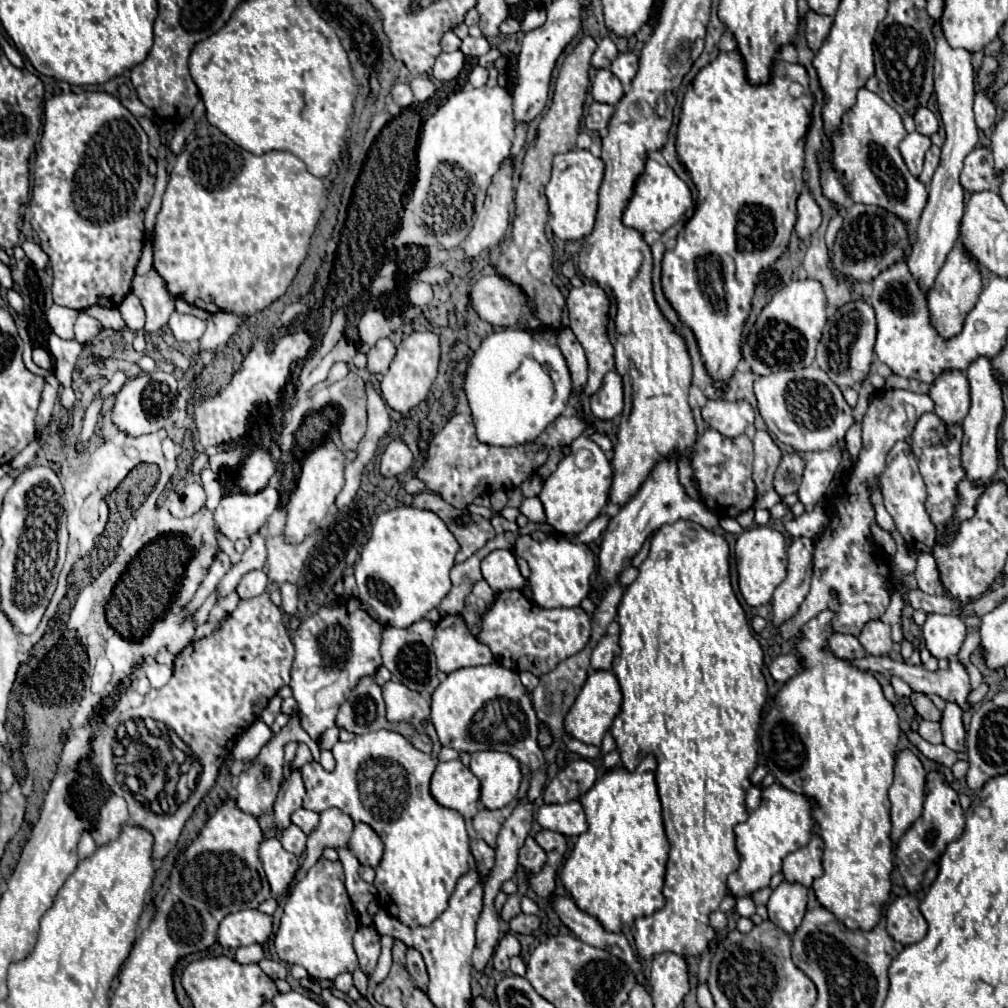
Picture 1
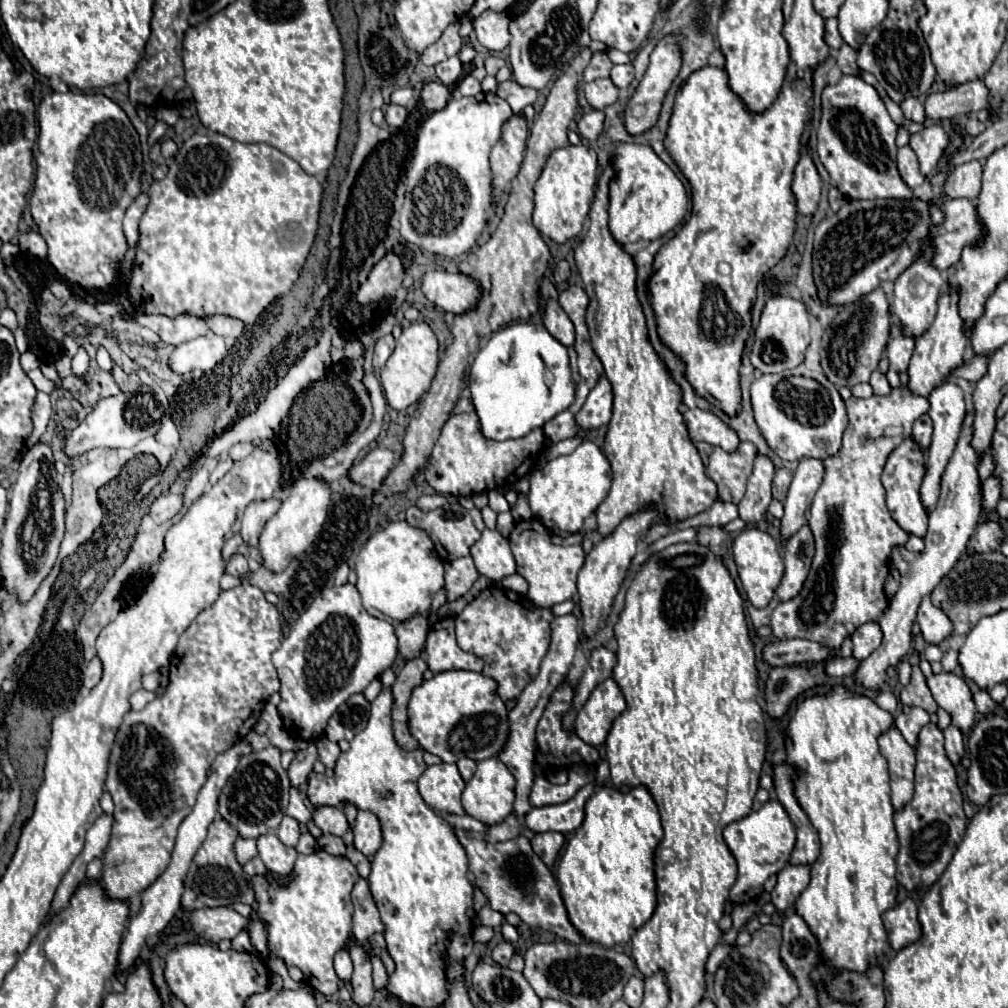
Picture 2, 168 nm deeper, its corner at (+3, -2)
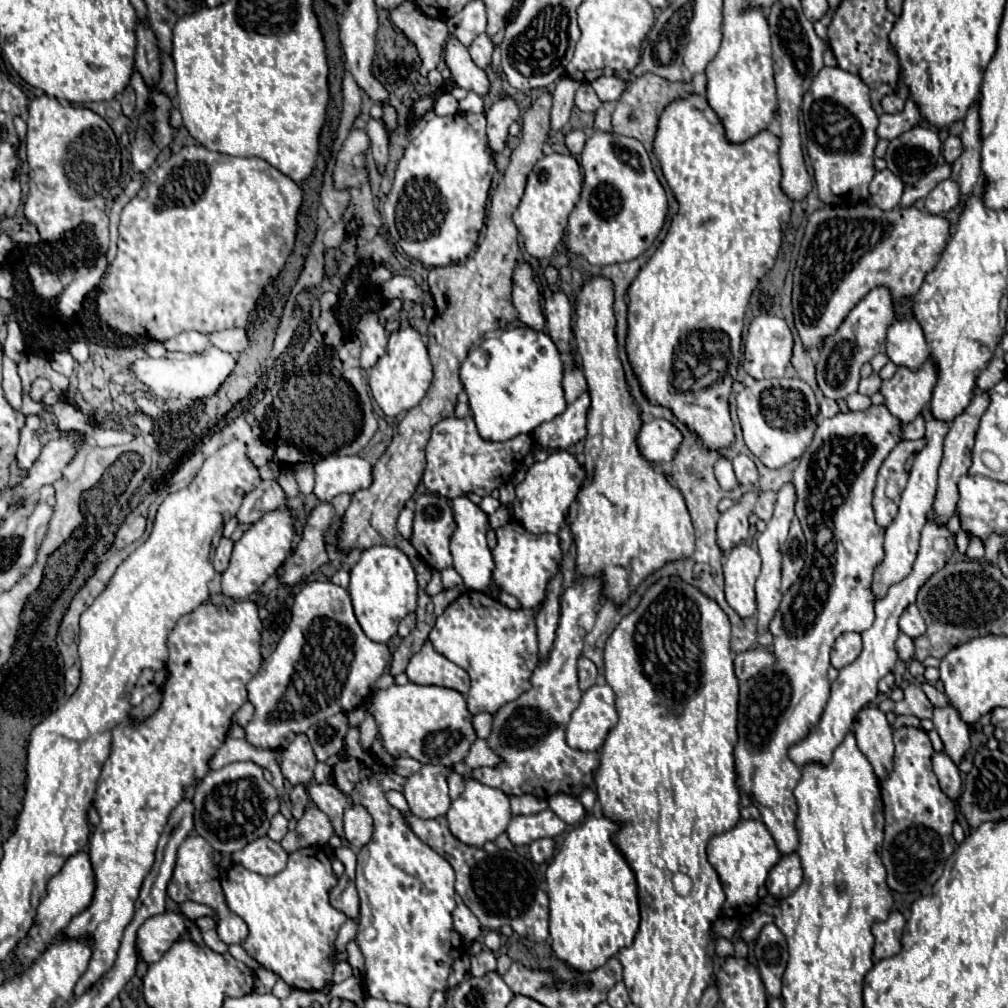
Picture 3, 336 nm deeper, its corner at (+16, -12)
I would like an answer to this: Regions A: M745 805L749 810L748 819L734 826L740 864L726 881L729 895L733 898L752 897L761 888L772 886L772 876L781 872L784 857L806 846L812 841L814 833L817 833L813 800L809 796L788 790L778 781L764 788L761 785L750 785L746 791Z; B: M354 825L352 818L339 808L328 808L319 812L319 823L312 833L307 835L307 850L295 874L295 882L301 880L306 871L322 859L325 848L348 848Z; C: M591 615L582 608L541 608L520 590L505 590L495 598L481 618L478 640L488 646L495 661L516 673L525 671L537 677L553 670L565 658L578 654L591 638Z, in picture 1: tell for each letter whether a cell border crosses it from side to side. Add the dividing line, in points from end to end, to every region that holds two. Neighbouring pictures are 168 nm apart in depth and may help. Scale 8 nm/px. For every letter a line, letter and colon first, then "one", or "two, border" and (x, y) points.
A: two, border (761, 787), (760, 803), (749, 811)
B: one
C: one

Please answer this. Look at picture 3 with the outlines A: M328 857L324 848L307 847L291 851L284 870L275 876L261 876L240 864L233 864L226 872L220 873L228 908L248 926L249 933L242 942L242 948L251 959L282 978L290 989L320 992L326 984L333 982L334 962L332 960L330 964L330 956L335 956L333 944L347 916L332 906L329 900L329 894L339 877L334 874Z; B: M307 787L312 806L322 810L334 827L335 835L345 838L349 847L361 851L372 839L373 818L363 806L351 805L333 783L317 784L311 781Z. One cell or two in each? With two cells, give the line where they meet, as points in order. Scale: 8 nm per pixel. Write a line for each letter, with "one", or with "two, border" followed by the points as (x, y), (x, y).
A: one
B: two, border (351, 805), (342, 815), (344, 837)

